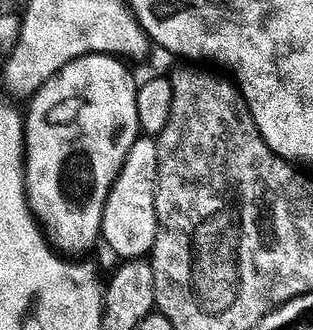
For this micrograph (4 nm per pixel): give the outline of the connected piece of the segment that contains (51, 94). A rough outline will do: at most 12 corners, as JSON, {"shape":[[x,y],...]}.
{"shape":[[84,56],[23,116],[30,213],[58,253],[102,239],[139,139],[124,59]]}

